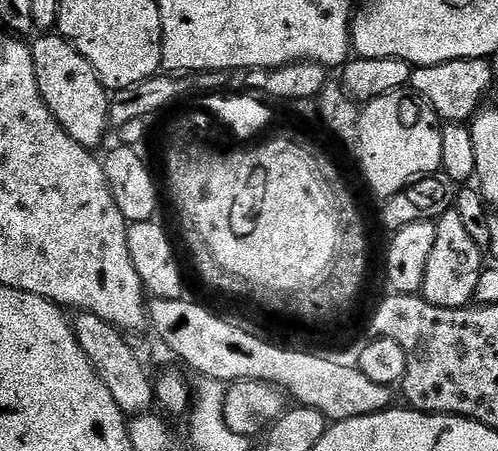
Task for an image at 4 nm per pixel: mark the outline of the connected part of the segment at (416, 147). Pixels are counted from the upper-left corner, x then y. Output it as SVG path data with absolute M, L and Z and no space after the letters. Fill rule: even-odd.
M411 93L387 94L361 109L355 149L360 150L360 170L369 188L377 194L377 199L389 198L417 178L427 178L440 170L442 119L431 106Z

